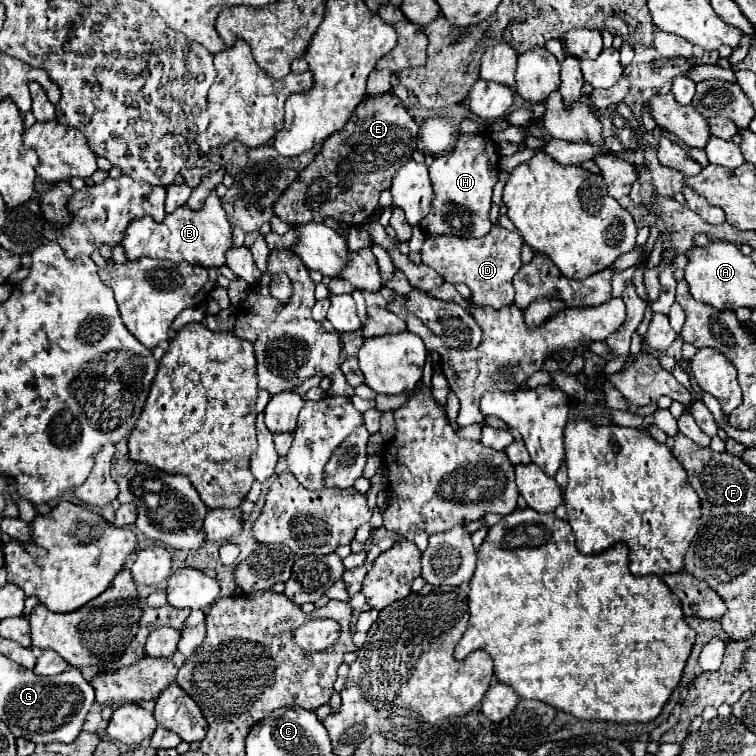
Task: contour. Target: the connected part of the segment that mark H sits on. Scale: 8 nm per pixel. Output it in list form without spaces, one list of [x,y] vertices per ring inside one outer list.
[[[462,134],[454,146],[452,152],[444,154],[444,156],[436,156],[434,162],[430,164],[430,180],[434,184],[434,202],[430,206],[430,214],[426,218],[422,218],[422,222],[418,224],[426,234],[452,234],[458,238],[482,238],[490,232],[492,224],[490,224],[490,206],[492,206],[492,186],[498,180],[498,146],[482,136],[482,134]]]

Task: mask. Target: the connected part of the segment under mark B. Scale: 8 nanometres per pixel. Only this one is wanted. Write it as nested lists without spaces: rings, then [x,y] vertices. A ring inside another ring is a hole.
[[[210,192],[202,210],[190,210],[188,206],[182,206],[182,208],[174,210],[172,214],[166,214],[166,218],[160,224],[156,224],[150,216],[134,218],[130,222],[130,226],[126,228],[122,246],[124,246],[126,258],[130,258],[130,260],[148,256],[148,258],[164,258],[164,260],[172,260],[172,262],[184,260],[194,266],[218,268],[226,262],[224,254],[230,248],[230,236],[232,236],[232,228],[230,228],[228,216],[226,216],[216,192]]]

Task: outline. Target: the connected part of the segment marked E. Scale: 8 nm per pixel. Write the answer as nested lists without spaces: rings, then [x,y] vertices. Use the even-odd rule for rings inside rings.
[[[394,94],[384,96],[366,96],[360,106],[350,116],[348,124],[338,130],[338,134],[332,134],[316,154],[314,162],[298,174],[298,178],[284,190],[284,194],[274,202],[274,214],[296,226],[306,222],[324,222],[326,218],[334,218],[336,222],[348,224],[348,226],[360,226],[364,224],[376,210],[378,196],[382,190],[386,190],[394,178],[394,174],[400,170],[402,164],[406,164],[418,146],[418,130],[420,126],[414,122],[414,118],[406,112],[402,106],[402,100]]]

